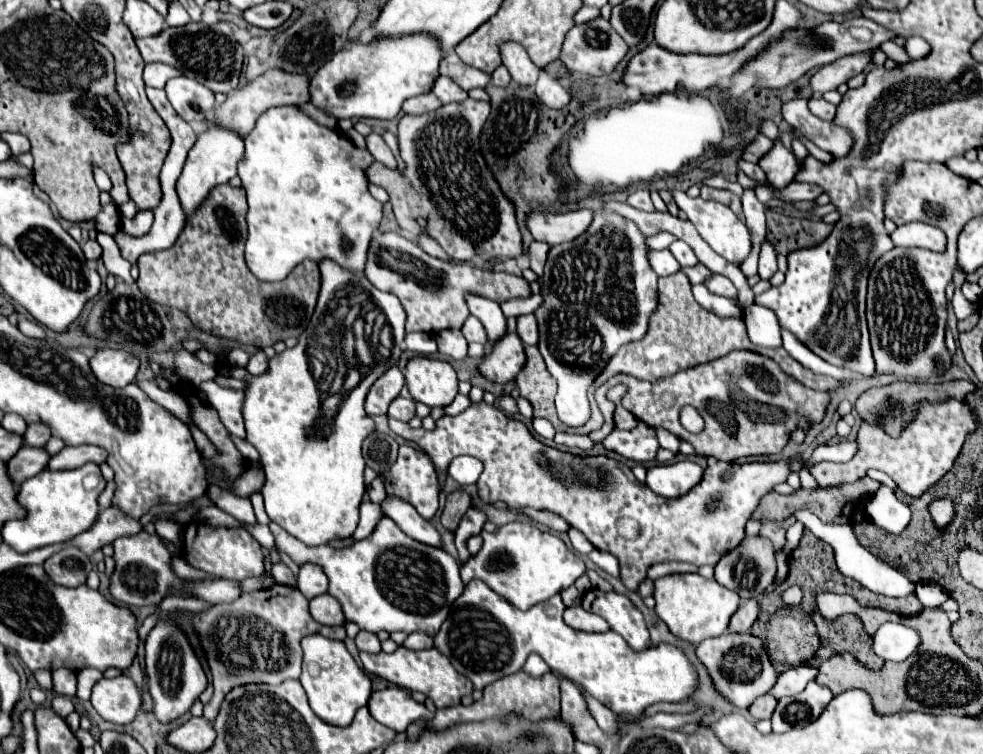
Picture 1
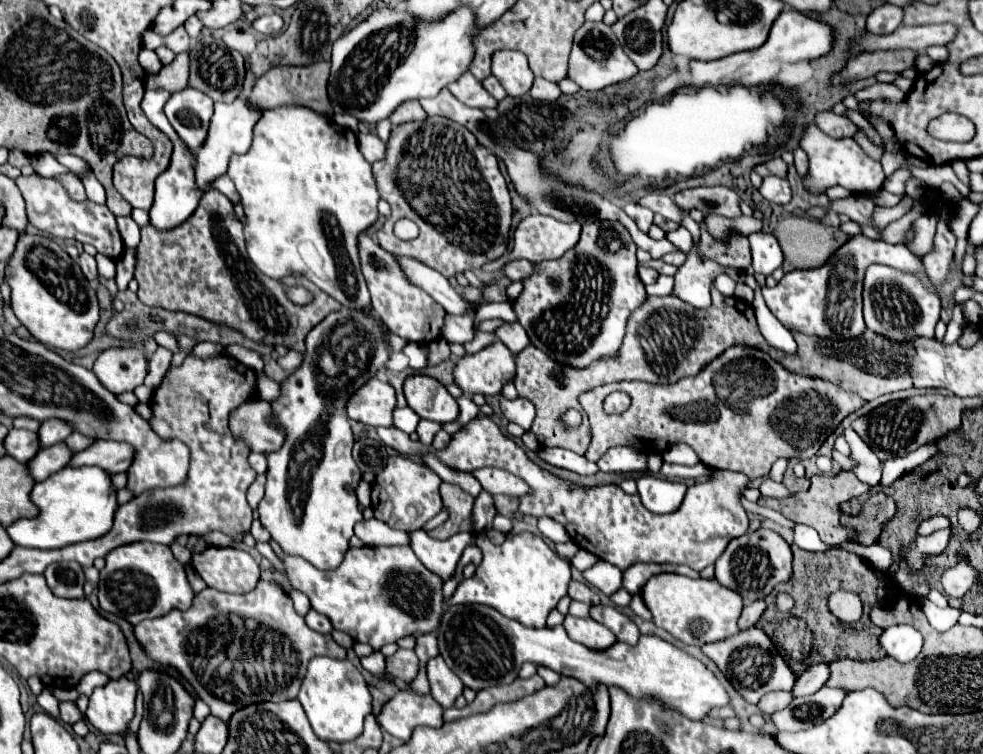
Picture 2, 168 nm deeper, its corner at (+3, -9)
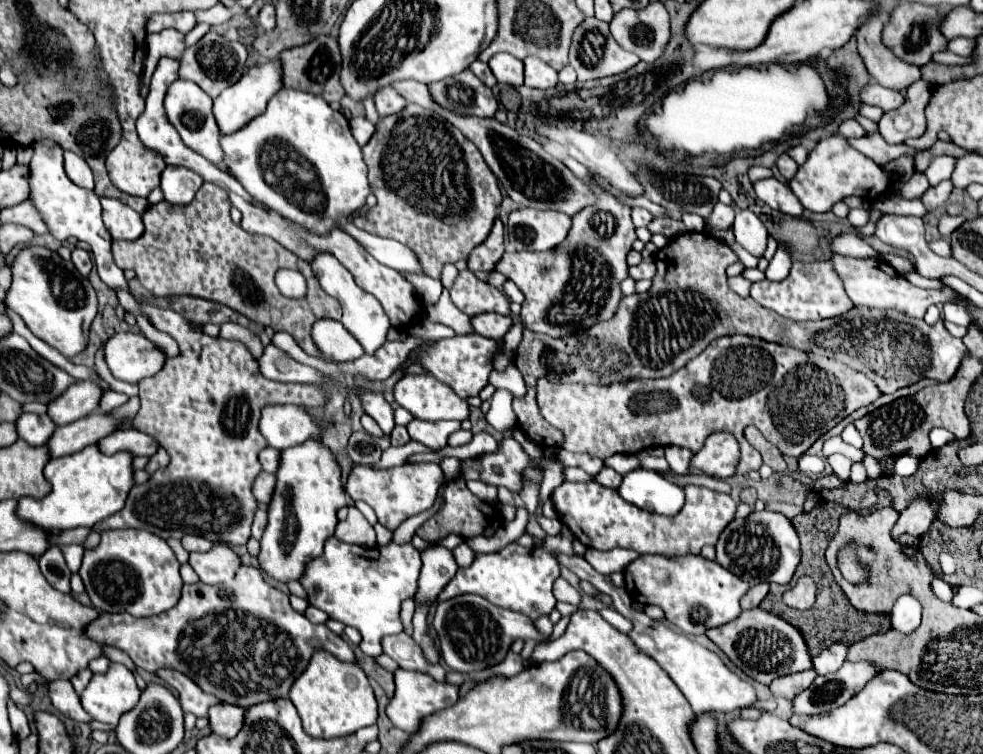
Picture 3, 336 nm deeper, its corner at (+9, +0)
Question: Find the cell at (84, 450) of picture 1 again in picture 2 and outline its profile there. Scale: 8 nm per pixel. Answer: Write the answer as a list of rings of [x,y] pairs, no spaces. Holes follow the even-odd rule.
[[[97,440],[89,448],[85,448],[83,452],[73,454],[67,466],[71,466],[71,468],[99,466],[109,474],[119,474],[129,468],[131,460],[133,460],[133,448],[129,444],[111,442],[111,440],[109,442]]]

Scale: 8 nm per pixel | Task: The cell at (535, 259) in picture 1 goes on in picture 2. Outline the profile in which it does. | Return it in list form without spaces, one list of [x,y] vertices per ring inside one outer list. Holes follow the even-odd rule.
[[[511,260],[505,264],[503,270],[511,280],[525,280],[533,274],[533,264],[529,264],[529,260]]]

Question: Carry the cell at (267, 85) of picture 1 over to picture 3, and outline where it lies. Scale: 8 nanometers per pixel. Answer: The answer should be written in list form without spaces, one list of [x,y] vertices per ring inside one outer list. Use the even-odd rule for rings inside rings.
[[[319,35],[311,43],[303,47],[293,47],[287,49],[279,55],[279,61],[283,63],[283,79],[285,87],[307,91],[313,95],[321,95],[325,101],[341,101],[343,97],[343,87],[339,87],[339,43],[337,37],[333,35]]]

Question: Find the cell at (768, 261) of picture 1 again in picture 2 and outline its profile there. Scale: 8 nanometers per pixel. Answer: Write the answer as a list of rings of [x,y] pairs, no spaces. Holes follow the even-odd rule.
[[[755,232],[749,236],[749,242],[753,254],[753,270],[757,274],[771,276],[773,270],[777,270],[783,262],[783,252],[777,238],[767,232]]]

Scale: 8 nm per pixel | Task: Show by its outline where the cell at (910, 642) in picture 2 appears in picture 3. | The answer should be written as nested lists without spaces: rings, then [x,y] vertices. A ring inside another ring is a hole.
[[[905,593],[897,599],[893,611],[891,611],[891,623],[893,629],[901,633],[911,633],[921,623],[921,603],[915,595]]]

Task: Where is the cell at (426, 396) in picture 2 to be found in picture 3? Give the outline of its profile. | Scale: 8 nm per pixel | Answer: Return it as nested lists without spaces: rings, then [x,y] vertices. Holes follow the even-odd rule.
[[[405,375],[395,385],[393,395],[395,401],[415,419],[465,421],[469,417],[469,403],[459,399],[449,385],[439,383],[433,375]]]

